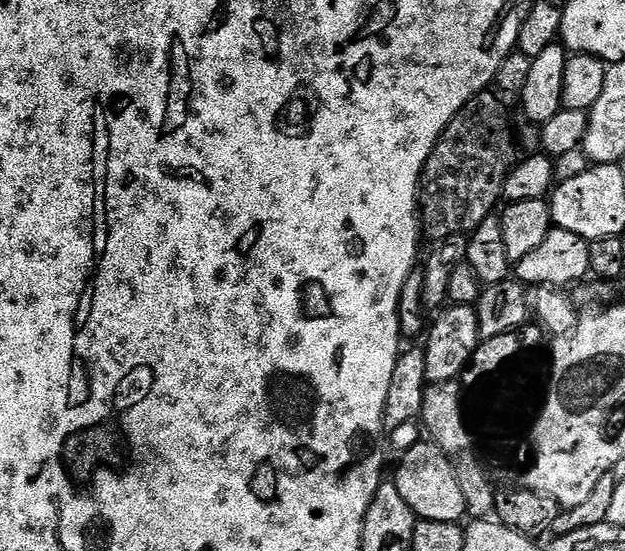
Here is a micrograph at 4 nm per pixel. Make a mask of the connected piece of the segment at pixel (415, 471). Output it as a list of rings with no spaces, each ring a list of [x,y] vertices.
[[[434,443],[428,445],[416,445],[404,453],[400,466],[396,469],[394,480],[401,493],[402,499],[410,503],[410,507],[416,512],[417,518],[422,521],[459,521],[463,522],[466,517],[466,499],[462,496],[462,487],[458,487],[458,475],[454,467],[448,462],[448,456]]]

